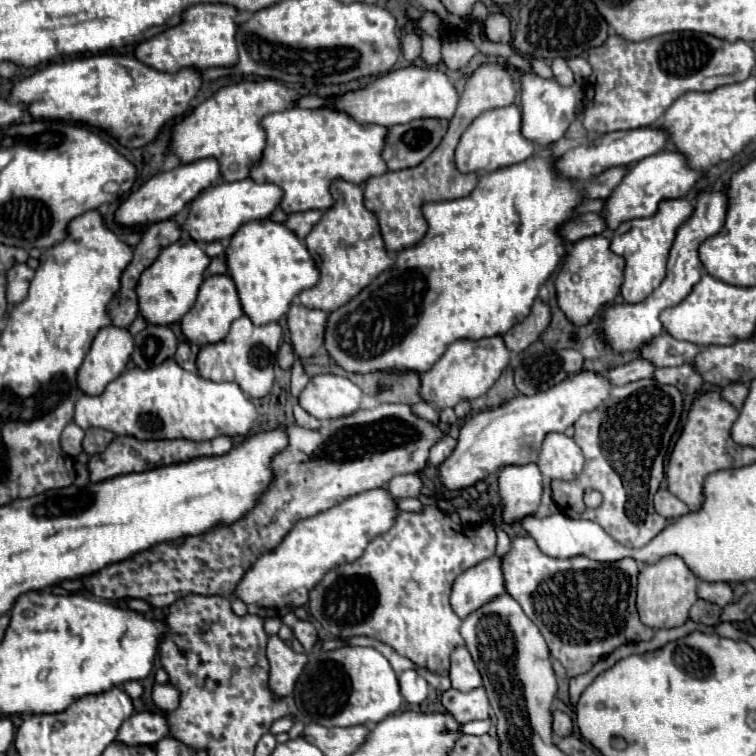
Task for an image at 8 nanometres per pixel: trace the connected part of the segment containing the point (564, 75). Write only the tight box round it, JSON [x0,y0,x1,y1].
[553,58,573,86]

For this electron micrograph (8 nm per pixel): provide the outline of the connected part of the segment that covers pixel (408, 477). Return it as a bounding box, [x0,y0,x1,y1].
[385,474,421,500]

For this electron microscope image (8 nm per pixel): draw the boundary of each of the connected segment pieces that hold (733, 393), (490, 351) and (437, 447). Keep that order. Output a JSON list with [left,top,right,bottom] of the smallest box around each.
[[721,382,749,410],[419,336,509,410],[429,436,455,466]]

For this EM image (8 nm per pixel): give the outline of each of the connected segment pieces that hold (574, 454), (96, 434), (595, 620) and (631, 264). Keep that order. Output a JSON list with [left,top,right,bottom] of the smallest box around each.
[[537,432,583,480],[83,428,115,456],[501,536,653,678],[611,198,693,304]]

